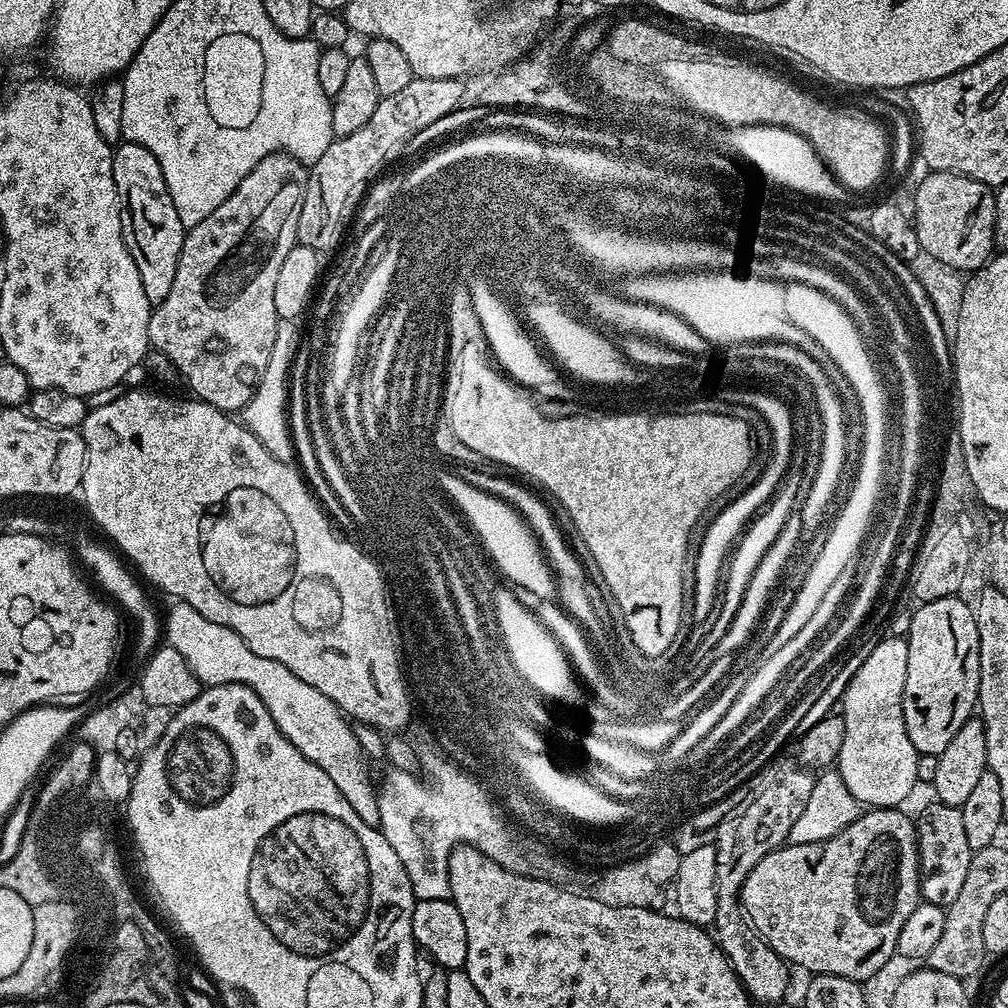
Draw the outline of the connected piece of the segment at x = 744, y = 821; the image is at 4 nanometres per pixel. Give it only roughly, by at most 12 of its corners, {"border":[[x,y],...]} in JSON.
{"border":[[781,757],[714,829],[714,932],[757,1005],[790,965],[740,906],[754,866],[784,847],[815,775]]}

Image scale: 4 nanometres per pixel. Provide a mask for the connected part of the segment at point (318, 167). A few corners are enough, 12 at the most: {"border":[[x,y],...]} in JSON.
{"border":[[414,78],[311,165],[296,239],[340,244],[374,178],[465,81]]}

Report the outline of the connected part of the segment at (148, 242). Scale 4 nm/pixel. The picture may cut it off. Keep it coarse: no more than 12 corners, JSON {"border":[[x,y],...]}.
{"border":[[121,143],[112,165],[124,241],[155,306],[186,229],[158,159]]}

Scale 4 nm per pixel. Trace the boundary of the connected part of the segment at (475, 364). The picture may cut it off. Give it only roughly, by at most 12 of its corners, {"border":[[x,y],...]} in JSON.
{"border":[[447,320],[442,416],[568,511],[620,620],[665,655],[686,540],[747,422],[551,420]]}

